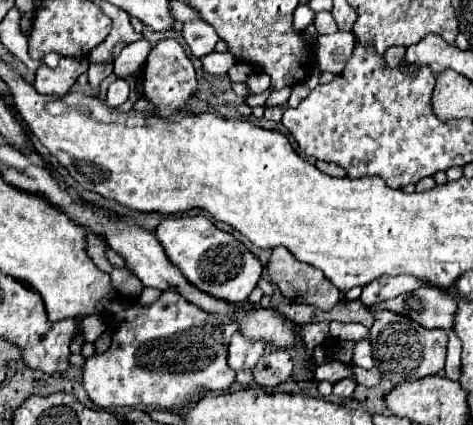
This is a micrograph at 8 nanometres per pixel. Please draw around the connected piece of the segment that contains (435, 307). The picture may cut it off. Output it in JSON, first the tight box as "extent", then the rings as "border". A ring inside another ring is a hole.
{"extent":[369,287,457,329],"border":[[[419,287],[415,291],[409,291],[409,293],[403,293],[399,297],[393,297],[393,299],[387,299],[385,303],[379,303],[375,307],[369,307],[371,311],[375,309],[389,309],[389,311],[395,311],[399,315],[407,315],[411,317],[413,321],[417,321],[419,325],[423,325],[425,329],[453,329],[453,323],[455,323],[455,313],[457,313],[457,299],[451,291],[443,291],[439,287]]]}

